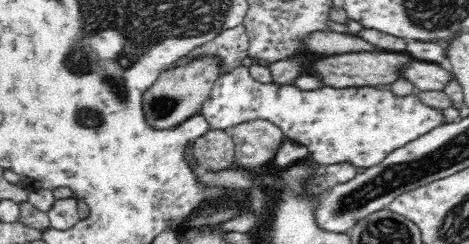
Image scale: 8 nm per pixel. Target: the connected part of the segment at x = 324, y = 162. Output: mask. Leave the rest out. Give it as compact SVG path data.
M243 65L228 69L218 76L199 113L206 118L210 128L221 130L227 130L248 121L256 121L256 119L269 121L277 125L286 138L306 145L310 151L309 158L323 168L346 161L352 162L356 167L370 168L384 161L395 149L404 147L417 137L446 124L444 110L426 104L415 93L398 97L391 92L390 88L376 86L353 88L320 86L318 89L306 91L297 88L294 84L277 86L272 82L256 81L249 74L249 69Z

